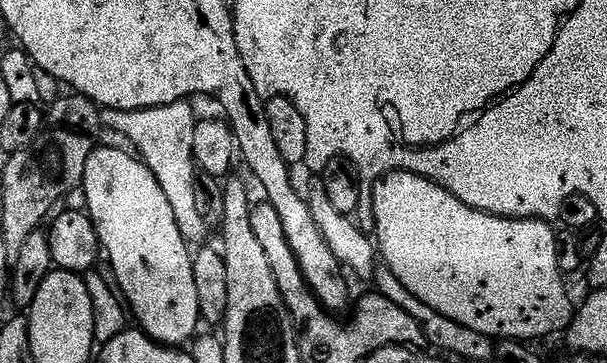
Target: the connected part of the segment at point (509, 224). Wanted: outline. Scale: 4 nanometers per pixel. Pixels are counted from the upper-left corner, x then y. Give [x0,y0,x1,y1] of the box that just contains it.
[371,175,575,342]

